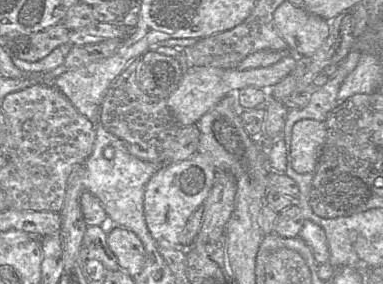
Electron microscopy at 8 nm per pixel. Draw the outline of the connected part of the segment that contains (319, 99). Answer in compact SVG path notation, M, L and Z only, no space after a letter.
M336 76L329 77L328 82L324 86L310 94L310 100L306 107L289 110L282 131L282 137L287 147L287 155L289 153L291 132L294 124L305 119L324 123L329 113L339 105L337 96L344 79Z

